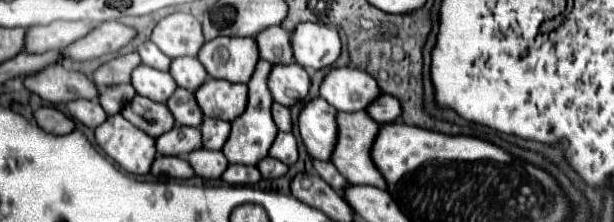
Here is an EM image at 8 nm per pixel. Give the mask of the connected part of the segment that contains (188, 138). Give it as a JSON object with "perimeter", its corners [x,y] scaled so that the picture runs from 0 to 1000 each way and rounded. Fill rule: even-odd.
{"perimeter":[[[287,559],[277,595],[254,622],[254,676],[267,703],[300,703],[319,667],[329,667],[322,577]]]}

